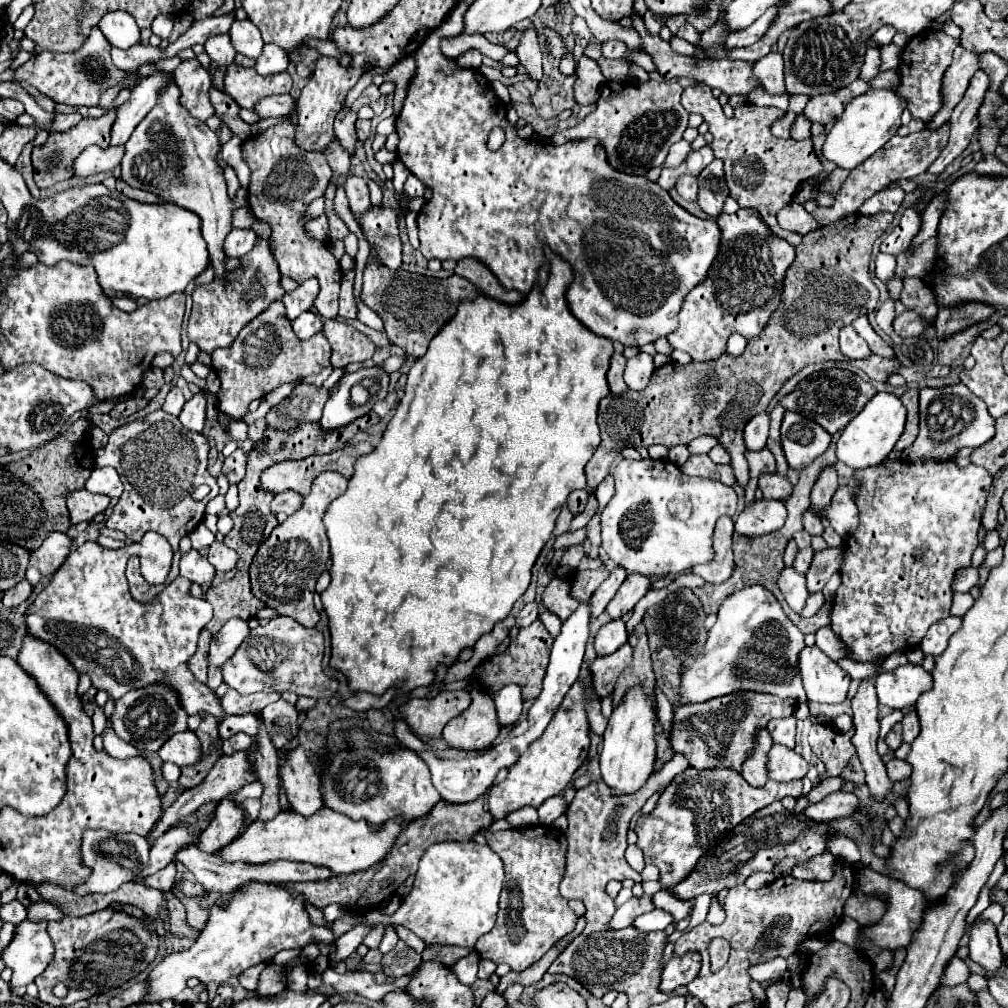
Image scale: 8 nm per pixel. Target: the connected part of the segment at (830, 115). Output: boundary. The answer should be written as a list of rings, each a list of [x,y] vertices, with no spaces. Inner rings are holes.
[[[861,79],[853,81],[851,85],[837,89],[835,93],[827,93],[827,95],[819,95],[819,97],[811,97],[803,109],[803,115],[811,121],[811,123],[833,123],[841,117],[843,109],[847,107],[847,103],[853,97],[863,95],[869,89],[869,85]]]

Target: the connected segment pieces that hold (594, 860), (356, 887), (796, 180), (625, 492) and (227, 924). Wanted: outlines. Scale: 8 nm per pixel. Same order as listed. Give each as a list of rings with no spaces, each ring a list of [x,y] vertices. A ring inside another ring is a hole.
[[[675,753],[671,757],[671,761],[667,761],[663,765],[663,769],[659,773],[653,773],[647,779],[647,783],[631,795],[615,797],[615,793],[611,793],[611,789],[607,789],[607,785],[603,781],[593,781],[575,793],[573,803],[567,809],[569,827],[565,831],[565,837],[569,841],[569,851],[567,851],[565,875],[561,879],[559,889],[565,899],[581,899],[585,903],[585,907],[587,907],[587,913],[585,913],[587,925],[583,931],[585,935],[611,929],[609,927],[611,917],[617,907],[615,907],[613,899],[607,895],[605,885],[609,881],[625,881],[625,879],[637,881],[641,877],[635,869],[631,869],[627,865],[627,859],[625,859],[629,821],[655,791],[663,791],[669,785],[669,781],[675,775],[679,775],[681,771],[685,771],[687,767],[689,767],[687,757],[681,753]]]
[[[485,795],[477,797],[475,801],[469,801],[467,805],[451,805],[447,801],[439,801],[431,813],[427,817],[415,819],[397,839],[395,847],[389,851],[389,855],[375,863],[371,869],[359,871],[359,873],[351,873],[347,877],[339,877],[333,875],[325,881],[313,881],[313,883],[295,883],[295,885],[285,885],[291,893],[301,893],[305,895],[305,899],[309,903],[313,903],[315,907],[323,909],[331,903],[339,903],[339,905],[347,905],[347,907],[355,907],[355,909],[367,909],[367,907],[379,907],[387,897],[391,897],[397,887],[405,881],[405,877],[415,875],[417,863],[423,857],[423,853],[427,851],[427,847],[431,847],[433,843],[441,843],[441,841],[471,841],[475,833],[487,829],[489,825],[493,825],[493,817],[491,813],[487,813],[485,809]]]
[[[695,83],[693,87],[687,87],[683,91],[681,103],[683,107],[691,107],[691,111],[695,109],[695,113],[699,113],[709,123],[709,133],[713,135],[713,143],[711,143],[713,153],[725,163],[725,181],[729,187],[729,195],[739,203],[739,207],[757,209],[765,225],[777,237],[797,247],[803,235],[779,227],[775,215],[779,209],[783,209],[793,201],[795,191],[805,179],[815,177],[817,173],[823,171],[823,163],[815,155],[811,139],[803,139],[803,141],[777,139],[771,133],[771,125],[781,117],[785,117],[785,111],[777,107],[757,107],[747,103],[735,107],[733,119],[725,117],[719,99],[715,99],[711,95],[711,89],[703,83]]]
[[[621,461],[615,471],[615,495],[607,503],[601,513],[601,546],[609,559],[629,573],[645,573],[645,575],[667,575],[667,573],[683,573],[693,569],[695,565],[705,565],[713,561],[713,531],[719,517],[733,517],[737,511],[737,493],[731,485],[725,485],[707,477],[689,477],[679,471],[679,467],[671,461]]]
[[[249,881],[247,889],[243,889],[243,893],[235,893],[223,909],[214,903],[210,893],[201,900],[201,907],[211,911],[209,923],[189,949],[165,957],[151,971],[149,995],[143,1001],[159,1003],[163,999],[175,999],[187,987],[187,979],[197,977],[207,985],[210,1005],[223,981],[237,977],[241,971],[263,963],[265,959],[271,959],[283,949],[303,949],[309,943],[319,943],[329,947],[329,959],[337,953],[335,935],[327,927],[311,921],[303,897],[291,897],[291,893],[287,893],[287,889],[279,889],[279,885]]]

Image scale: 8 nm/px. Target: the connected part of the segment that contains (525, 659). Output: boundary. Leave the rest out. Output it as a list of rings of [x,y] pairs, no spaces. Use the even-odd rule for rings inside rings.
[[[539,619],[533,621],[529,627],[519,629],[519,635],[509,643],[505,653],[493,657],[491,661],[487,661],[487,665],[483,665],[483,671],[481,671],[481,677],[479,677],[483,689],[489,695],[493,695],[503,685],[519,683],[525,701],[531,701],[531,699],[539,697],[539,689],[543,685],[543,677],[545,677],[545,669],[547,669],[547,657],[551,653],[549,651],[551,649],[551,641],[553,641],[553,637],[547,633],[545,625]]]

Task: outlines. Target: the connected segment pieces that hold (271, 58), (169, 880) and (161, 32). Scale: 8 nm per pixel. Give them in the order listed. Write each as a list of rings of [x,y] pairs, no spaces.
[[[265,45],[263,53],[257,57],[255,71],[259,71],[261,75],[273,75],[287,71],[287,67],[289,67],[287,53],[283,53],[283,49],[279,49],[277,45]]]
[[[167,865],[167,869],[161,869],[157,871],[155,875],[147,877],[143,883],[151,889],[161,889],[161,891],[171,891],[173,887],[173,881],[175,881],[175,865]]]
[[[159,15],[153,23],[151,23],[151,31],[155,35],[159,35],[161,39],[167,39],[171,35],[173,29],[173,17],[171,15]]]

